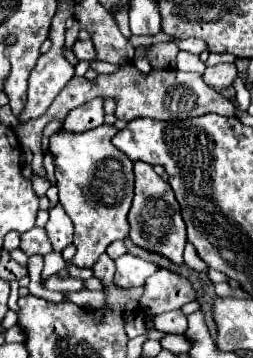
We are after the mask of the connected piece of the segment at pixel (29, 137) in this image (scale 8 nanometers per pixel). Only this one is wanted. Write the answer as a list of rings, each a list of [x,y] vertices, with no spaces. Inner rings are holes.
[[[124,63],[118,67],[118,71],[114,71],[110,75],[98,75],[96,81],[88,81],[86,77],[74,77],[62,89],[62,93],[54,99],[54,103],[48,107],[48,111],[42,117],[30,119],[16,127],[16,135],[20,137],[22,147],[32,151],[32,171],[46,177],[46,171],[42,167],[44,127],[50,121],[62,123],[74,107],[84,105],[86,101],[96,99],[96,97],[114,99],[116,101],[114,115],[116,115],[116,119],[124,119],[124,121],[132,121],[136,117],[150,117],[150,119],[160,119],[160,121],[182,121],[182,119],[192,119],[192,117],[200,117],[200,115],[208,115],[208,113],[218,113],[224,117],[234,115],[232,101],[226,99],[220,91],[206,85],[202,75],[190,75],[190,73],[184,73],[178,69],[152,69],[150,73],[140,73],[134,67],[134,63]]]

